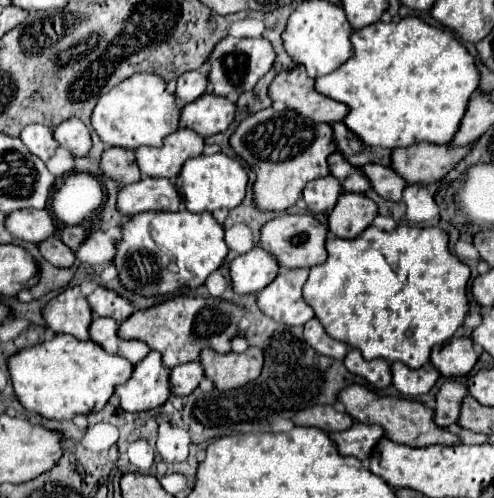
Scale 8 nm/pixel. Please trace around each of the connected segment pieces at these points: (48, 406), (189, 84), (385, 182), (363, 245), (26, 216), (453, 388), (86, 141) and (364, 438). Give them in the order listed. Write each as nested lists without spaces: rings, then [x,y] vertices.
[[[56,334],[54,338],[20,350],[8,360],[14,392],[22,406],[44,418],[70,420],[78,414],[92,414],[106,406],[114,388],[128,382],[134,364],[122,356],[108,354],[94,340],[76,340],[70,334]]]
[[[192,70],[192,72],[184,72],[178,78],[178,86],[176,86],[176,98],[180,102],[194,102],[198,96],[202,96],[208,90],[208,74]]]
[[[366,164],[362,168],[372,182],[372,188],[390,202],[400,202],[402,200],[402,190],[406,188],[406,180],[398,176],[392,168],[382,166],[382,164]]]
[[[370,226],[354,240],[332,236],[326,242],[326,250],[328,260],[310,270],[310,278],[304,284],[304,300],[314,308],[316,318],[332,338],[344,340],[348,346],[358,348],[366,360],[400,360],[410,368],[420,368],[430,360],[434,346],[444,344],[456,334],[470,310],[466,290],[470,268],[450,252],[448,232],[442,228],[398,226],[386,232]]]
[[[16,210],[6,216],[6,228],[24,242],[42,242],[56,232],[56,224],[48,210]]]
[[[444,382],[436,394],[436,408],[434,408],[434,422],[442,428],[454,424],[460,414],[462,398],[466,396],[466,386],[458,382]]]
[[[76,118],[64,120],[54,130],[54,136],[60,142],[60,146],[70,150],[74,156],[86,156],[88,150],[92,148],[92,140],[90,140],[90,132],[88,132],[86,124]]]
[[[354,422],[352,428],[344,432],[330,434],[338,454],[354,456],[362,462],[368,460],[370,450],[376,446],[376,440],[380,440],[382,436],[384,436],[384,430],[378,424],[360,424],[360,422]]]

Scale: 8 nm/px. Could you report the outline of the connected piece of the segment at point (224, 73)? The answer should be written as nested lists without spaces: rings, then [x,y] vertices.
[[[226,36],[222,42],[216,44],[214,52],[210,54],[210,86],[212,92],[218,96],[236,98],[242,92],[248,92],[256,86],[256,82],[272,68],[276,52],[266,38],[232,38]]]

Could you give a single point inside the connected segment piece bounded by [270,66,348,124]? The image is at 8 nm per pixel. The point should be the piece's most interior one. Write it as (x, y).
(295, 87)

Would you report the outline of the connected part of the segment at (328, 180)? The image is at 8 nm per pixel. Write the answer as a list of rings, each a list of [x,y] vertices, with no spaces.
[[[324,176],[308,182],[304,188],[304,200],[312,212],[330,212],[342,192],[342,184],[334,176]]]

